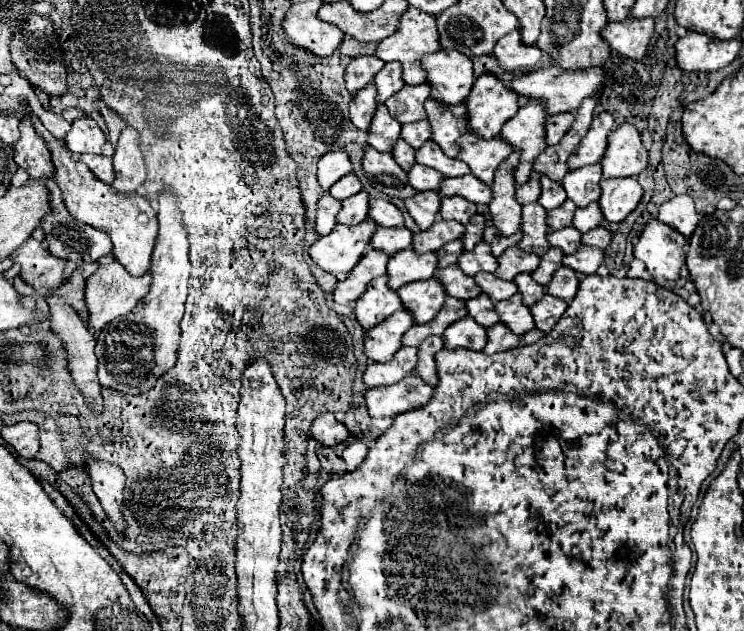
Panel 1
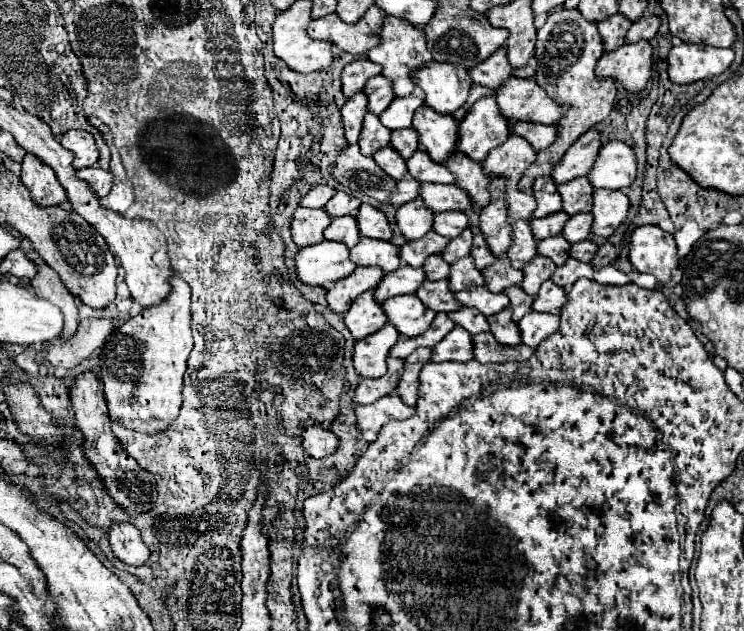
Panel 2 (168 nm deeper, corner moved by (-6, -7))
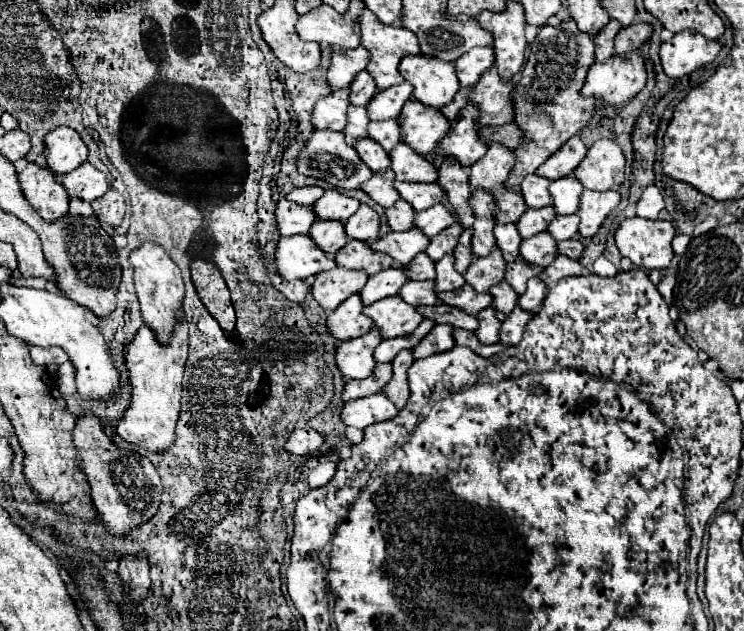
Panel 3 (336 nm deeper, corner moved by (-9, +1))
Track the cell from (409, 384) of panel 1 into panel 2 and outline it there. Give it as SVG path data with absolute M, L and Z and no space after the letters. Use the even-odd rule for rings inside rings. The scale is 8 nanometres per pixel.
M389 394L383 396L367 406L355 406L355 414L357 414L357 428L359 430L373 430L379 432L383 428L385 422L389 420L403 420L403 418L411 418L415 414L415 406L407 406L401 396L397 394Z

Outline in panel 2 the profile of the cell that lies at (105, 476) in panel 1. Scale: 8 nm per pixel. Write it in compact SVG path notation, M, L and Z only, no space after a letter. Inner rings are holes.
M117 522L109 528L109 542L119 560L131 566L141 566L149 560L149 548L143 544L139 530L133 524Z

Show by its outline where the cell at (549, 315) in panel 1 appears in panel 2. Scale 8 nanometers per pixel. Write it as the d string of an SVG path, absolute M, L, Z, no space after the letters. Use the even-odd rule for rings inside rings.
M531 310L527 316L523 316L523 320L519 320L523 344L531 348L537 348L557 328L559 328L559 314L543 314L543 312Z

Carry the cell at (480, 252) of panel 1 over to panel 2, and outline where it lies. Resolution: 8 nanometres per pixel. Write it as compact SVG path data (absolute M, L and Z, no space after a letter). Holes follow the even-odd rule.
M465 256L463 260L457 260L451 268L451 276L449 276L449 282L451 282L451 290L453 292L459 292L463 288L469 288L469 286L481 286L483 284L483 272L477 270L475 266L475 260L471 256Z

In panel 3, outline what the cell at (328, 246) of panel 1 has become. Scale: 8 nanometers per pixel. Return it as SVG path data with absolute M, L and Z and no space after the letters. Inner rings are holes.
M306 234L282 236L276 244L276 272L284 280L306 280L316 272L336 268L334 260L328 258Z

